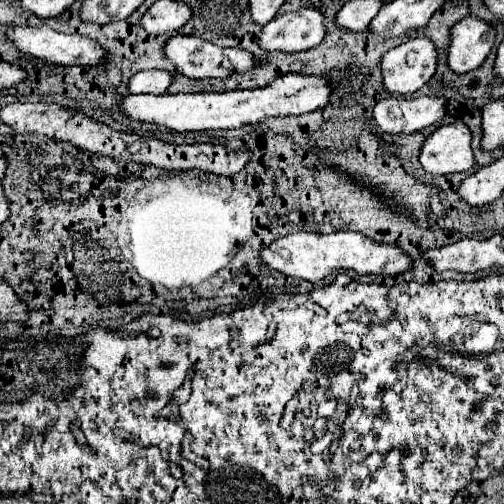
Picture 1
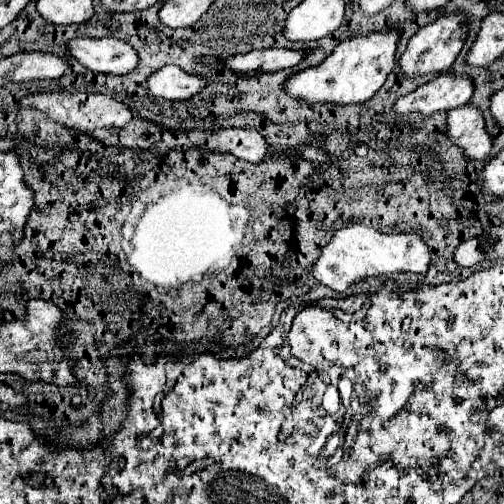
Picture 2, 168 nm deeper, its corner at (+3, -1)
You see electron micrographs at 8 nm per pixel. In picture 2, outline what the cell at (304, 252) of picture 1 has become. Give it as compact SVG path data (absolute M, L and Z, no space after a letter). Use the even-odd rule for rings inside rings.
M348 225L332 237L332 241L322 249L320 259L312 265L314 277L334 289L336 293L344 293L346 287L360 283L364 279L382 277L382 275L394 275L394 273L418 273L424 275L430 267L430 249L416 233L398 233L398 235L386 235L376 229L364 227L364 225Z

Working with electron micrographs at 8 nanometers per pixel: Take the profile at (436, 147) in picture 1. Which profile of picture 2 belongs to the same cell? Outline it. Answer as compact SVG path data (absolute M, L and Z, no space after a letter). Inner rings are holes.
M462 105L448 111L448 137L464 149L468 159L484 161L492 149L492 135L486 131L484 115L476 105Z

